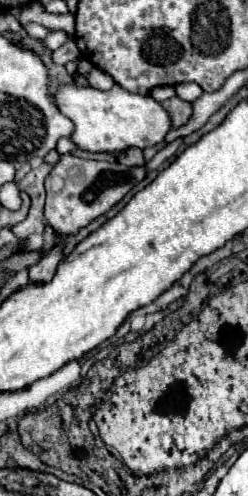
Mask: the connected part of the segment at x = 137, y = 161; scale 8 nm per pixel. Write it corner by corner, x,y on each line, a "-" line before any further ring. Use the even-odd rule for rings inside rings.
128,148
128,150
118,158
118,162
124,164
124,166
144,166
144,164
146,164
140,148

